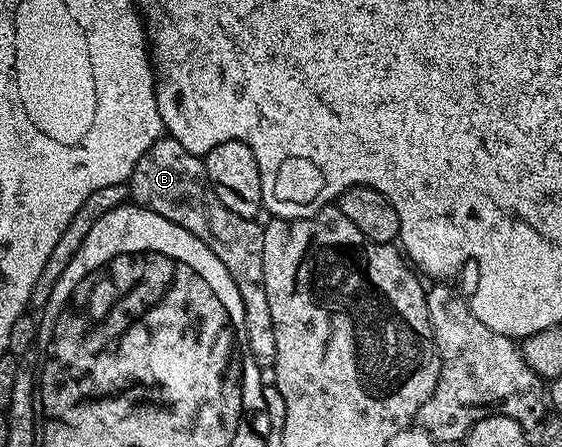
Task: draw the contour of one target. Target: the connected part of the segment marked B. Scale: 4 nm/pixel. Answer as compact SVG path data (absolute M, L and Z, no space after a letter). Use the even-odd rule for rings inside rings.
M167 135L151 145L147 153L138 159L130 178L130 197L143 209L186 227L190 235L198 235L222 264L230 271L230 279L242 295L242 307L246 319L246 339L248 352L257 365L272 367L276 364L276 344L274 343L274 323L270 319L270 303L266 300L266 283L262 275L262 239L264 231L259 220L239 217L218 199L210 179L206 175L203 157L195 157L182 143Z

